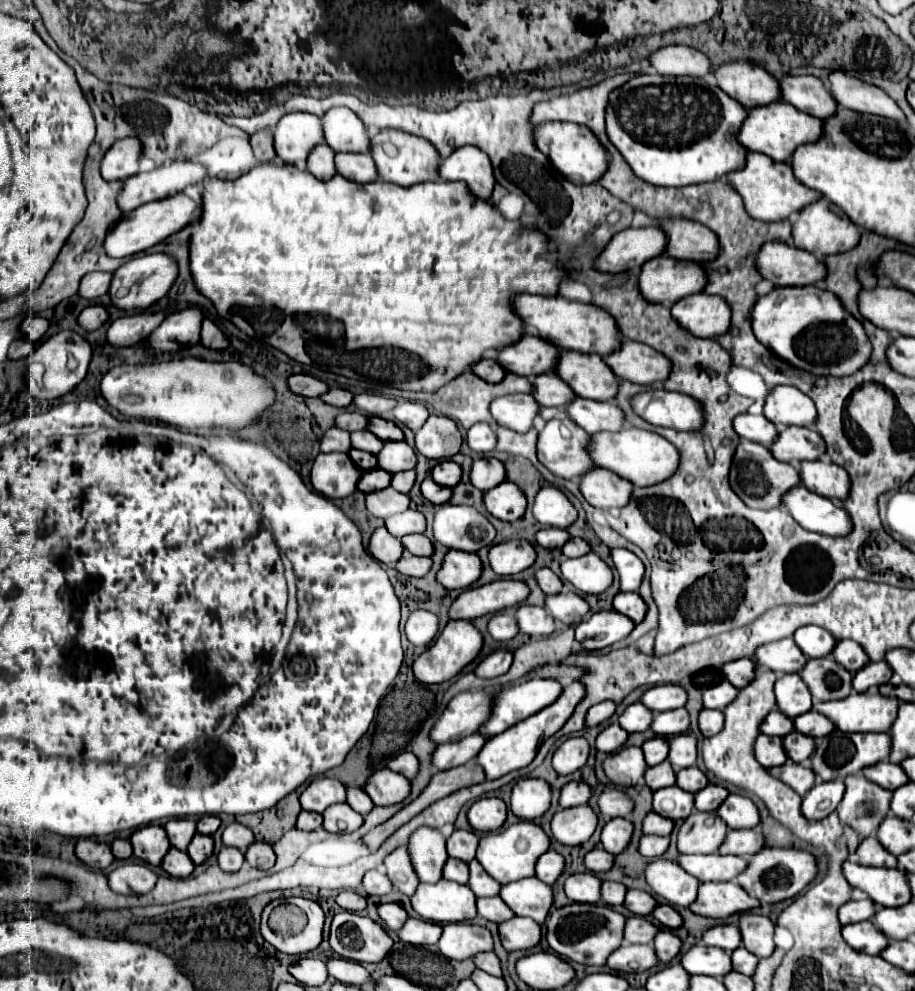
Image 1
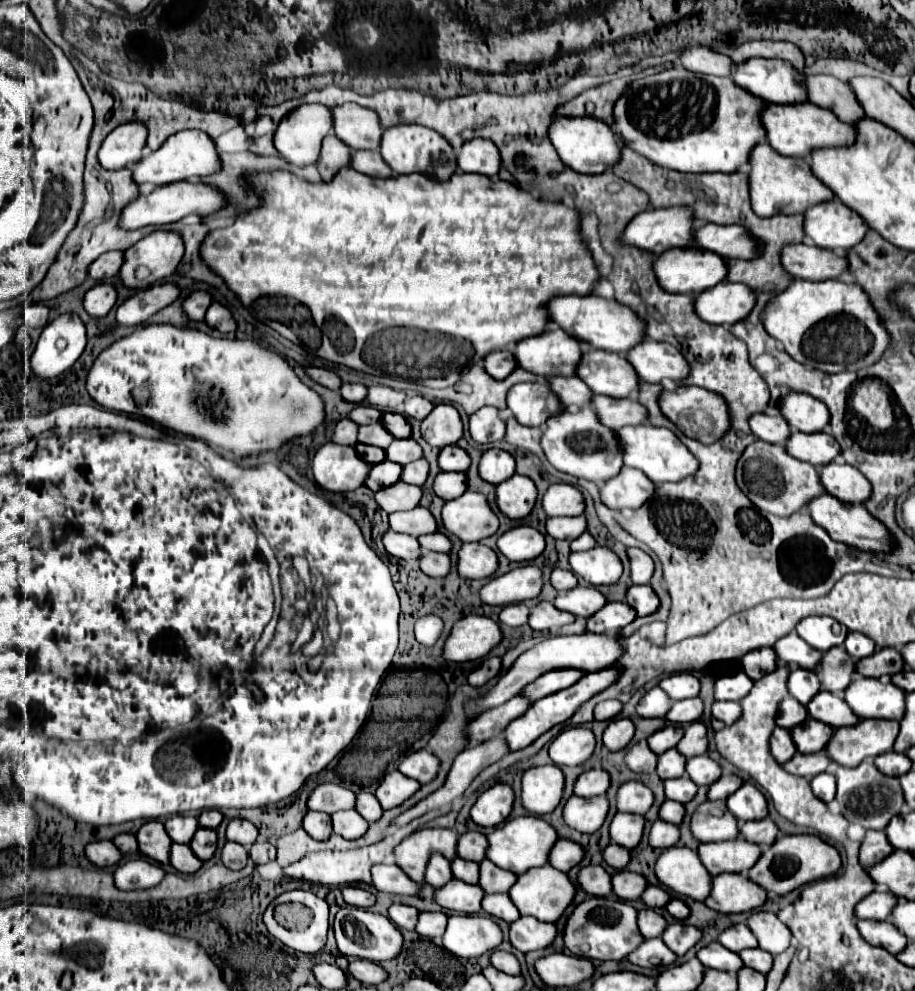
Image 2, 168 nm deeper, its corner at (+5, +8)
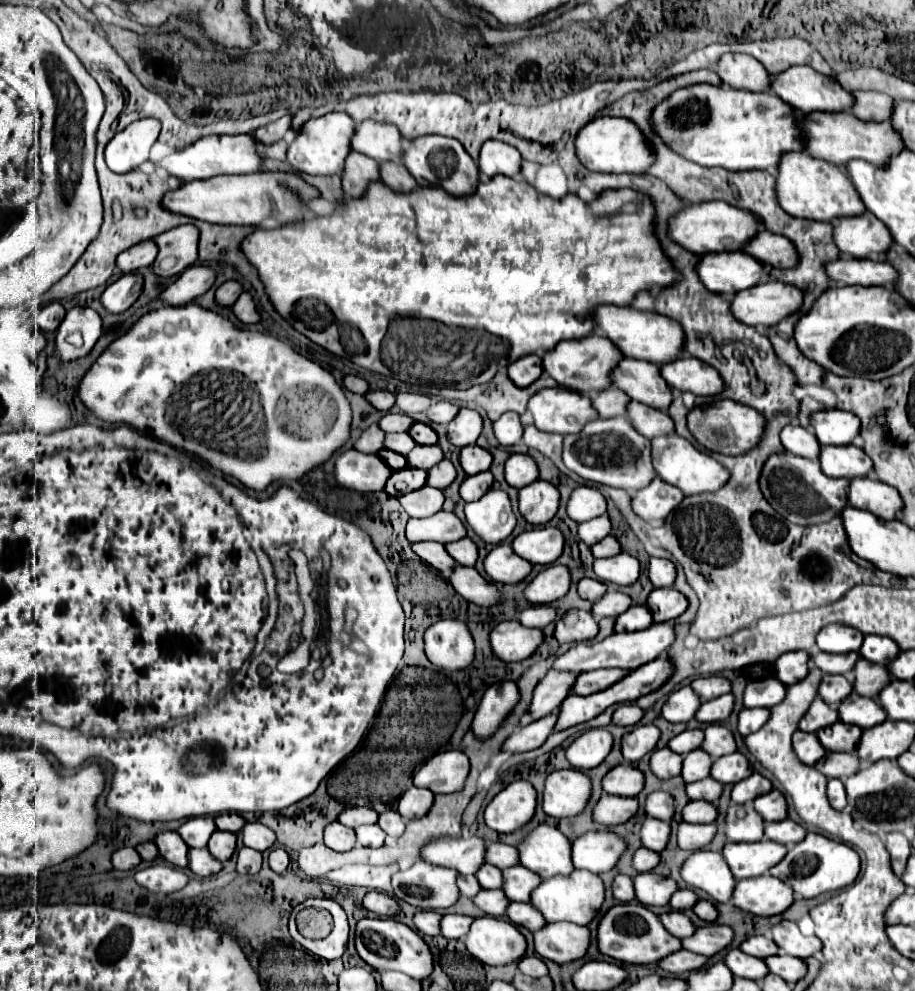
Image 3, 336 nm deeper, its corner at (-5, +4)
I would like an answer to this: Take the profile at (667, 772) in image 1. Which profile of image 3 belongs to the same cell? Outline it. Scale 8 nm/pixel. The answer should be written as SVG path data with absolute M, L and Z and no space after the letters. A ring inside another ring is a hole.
M702 749L690 751L684 757L684 763L682 763L682 779L684 779L684 783L694 783L694 781L706 779L710 767L712 767L712 759L708 757L708 753L704 753Z

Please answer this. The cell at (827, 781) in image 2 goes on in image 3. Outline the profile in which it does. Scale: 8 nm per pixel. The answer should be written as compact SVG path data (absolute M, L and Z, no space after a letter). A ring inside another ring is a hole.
M840 779L828 781L828 799L830 799L830 805L834 809L842 809L846 805L846 789L844 789Z

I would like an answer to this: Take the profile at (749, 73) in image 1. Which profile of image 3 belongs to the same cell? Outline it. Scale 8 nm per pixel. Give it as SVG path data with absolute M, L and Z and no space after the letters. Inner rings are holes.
M790 67L776 75L776 79L770 83L770 91L776 93L784 103L794 107L800 113L810 111L846 111L848 105L852 105L852 93L844 91L838 81L832 77L826 77L822 73L816 73L812 67Z

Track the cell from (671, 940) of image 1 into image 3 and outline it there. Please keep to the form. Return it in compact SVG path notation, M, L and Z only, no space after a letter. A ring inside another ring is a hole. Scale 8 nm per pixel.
M708 923L706 927L698 927L692 937L682 939L682 947L686 951L692 951L692 953L698 953L704 957L712 957L730 945L732 935L734 935L734 931L726 925Z

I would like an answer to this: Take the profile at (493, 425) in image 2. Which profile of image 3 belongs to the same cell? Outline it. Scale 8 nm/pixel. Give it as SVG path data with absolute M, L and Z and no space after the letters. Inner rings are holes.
M512 411L504 413L500 419L496 419L492 423L492 431L494 431L494 437L498 439L500 445L504 445L504 447L514 445L522 437L520 415L518 413L512 413Z

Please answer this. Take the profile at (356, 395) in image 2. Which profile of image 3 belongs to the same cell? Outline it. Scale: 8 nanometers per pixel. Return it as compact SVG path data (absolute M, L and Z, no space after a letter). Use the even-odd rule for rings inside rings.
M368 391L364 397L368 399L368 403L372 407L376 407L378 411L384 411L384 413L390 411L394 405L394 395L390 391Z

